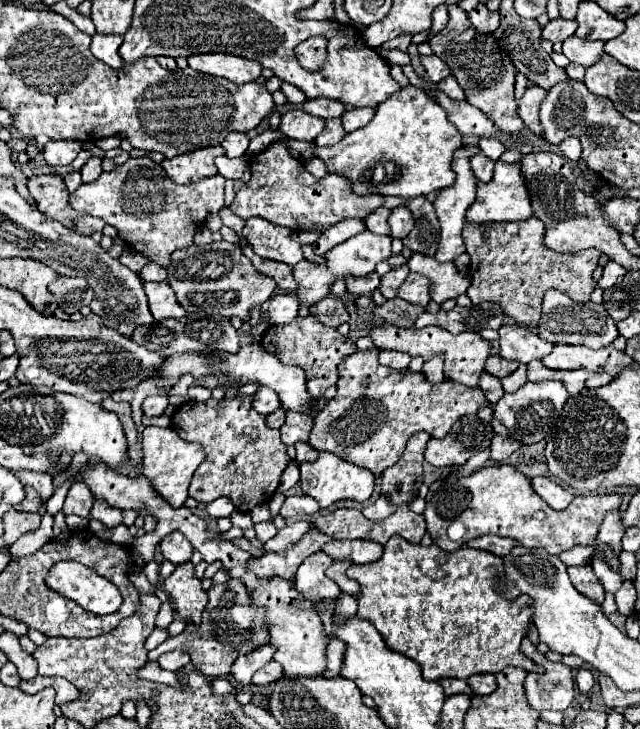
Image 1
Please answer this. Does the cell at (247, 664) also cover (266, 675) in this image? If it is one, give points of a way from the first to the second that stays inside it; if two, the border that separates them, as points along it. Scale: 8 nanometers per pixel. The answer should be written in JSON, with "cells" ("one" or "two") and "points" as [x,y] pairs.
{"cells":"two","points":[[252,687],[253,675],[259,669],[261,669],[261,667],[264,667],[267,663],[269,663],[269,661],[274,660]]}

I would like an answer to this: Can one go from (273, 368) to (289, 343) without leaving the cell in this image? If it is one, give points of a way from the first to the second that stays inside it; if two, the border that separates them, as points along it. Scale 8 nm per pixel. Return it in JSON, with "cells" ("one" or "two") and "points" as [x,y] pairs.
{"cells":"two","points":[[261,344],[264,344],[264,348],[267,348],[270,352],[273,352],[281,363],[299,366],[305,372],[308,392],[313,397],[318,398]]}

